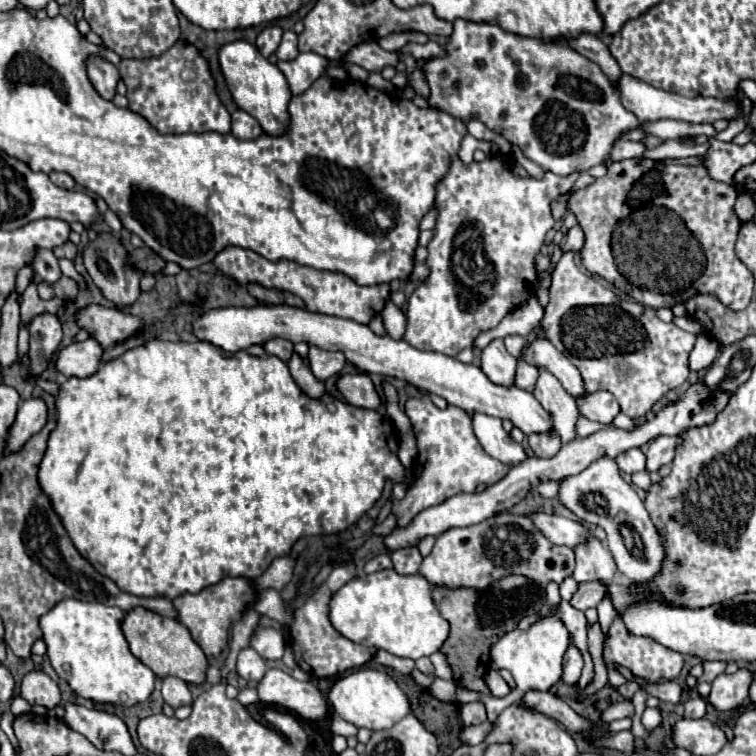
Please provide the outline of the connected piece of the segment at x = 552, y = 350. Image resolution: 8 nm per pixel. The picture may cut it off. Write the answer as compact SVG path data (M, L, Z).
M536 337L536 341L532 341L532 345L526 343L522 347L518 359L524 359L530 365L548 369L572 397L584 395L580 371L546 337Z

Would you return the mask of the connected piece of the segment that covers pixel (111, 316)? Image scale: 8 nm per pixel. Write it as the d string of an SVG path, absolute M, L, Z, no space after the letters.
M94 303L78 309L76 323L80 329L86 329L90 337L104 347L120 343L142 329L142 321L138 317L124 313L116 307L104 307Z

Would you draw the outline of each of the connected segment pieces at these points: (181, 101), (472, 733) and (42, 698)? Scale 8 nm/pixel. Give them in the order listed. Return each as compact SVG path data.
M178 41L160 57L122 59L118 71L128 87L128 107L146 117L160 133L204 133L206 129L230 133L230 113L218 99L206 59L192 45Z
M484 723L484 727L482 725L466 727L464 733L462 733L462 741L466 745L478 745L478 743L484 741L484 733L488 733L488 731L490 731L490 723Z
M30 671L22 679L22 697L30 705L36 703L46 709L54 709L62 701L56 681L52 681L44 671Z

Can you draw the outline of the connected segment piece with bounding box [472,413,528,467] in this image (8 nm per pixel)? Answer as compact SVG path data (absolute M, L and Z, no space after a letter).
M475 413L472 423L474 423L474 435L478 437L480 445L490 457L502 461L508 467L516 467L520 465L520 461L528 459L522 445L508 437L498 417Z

